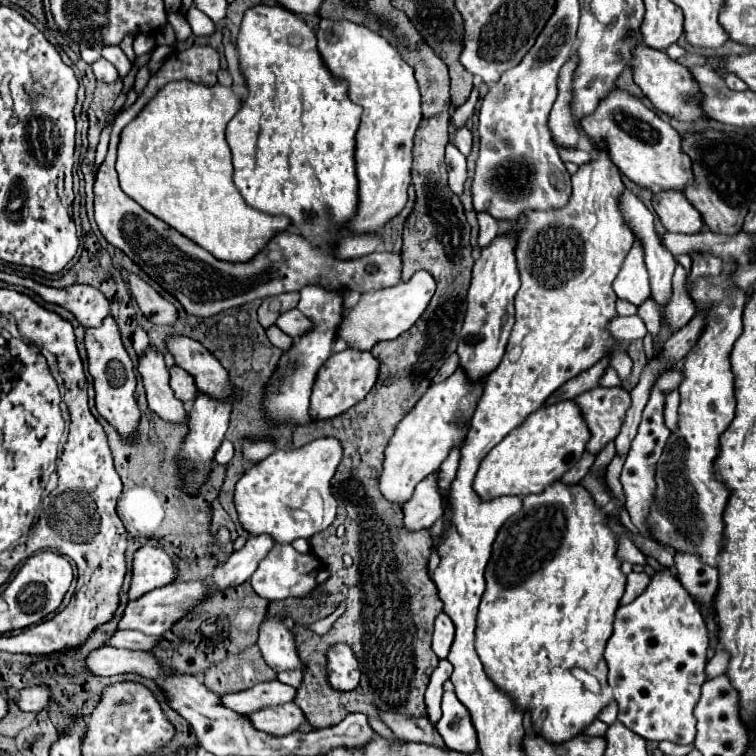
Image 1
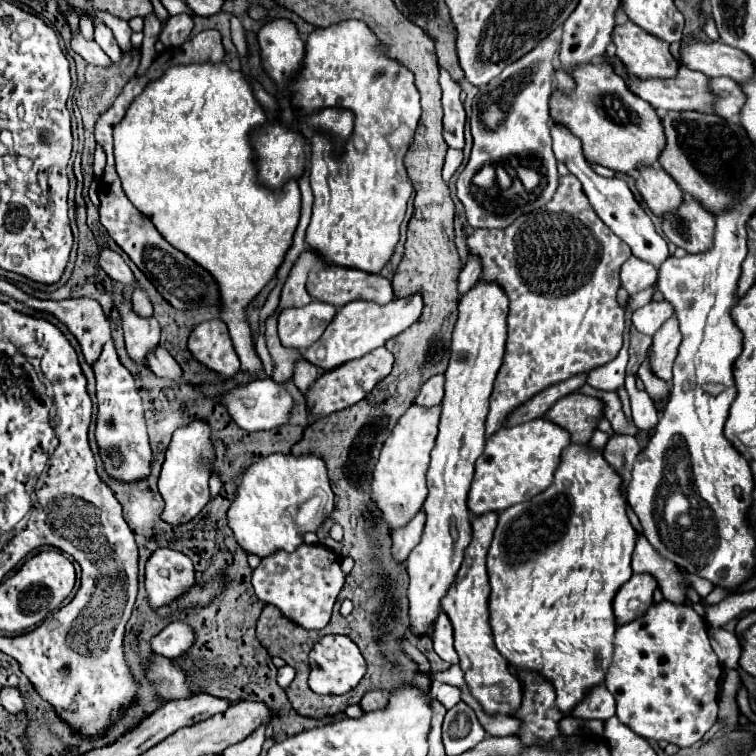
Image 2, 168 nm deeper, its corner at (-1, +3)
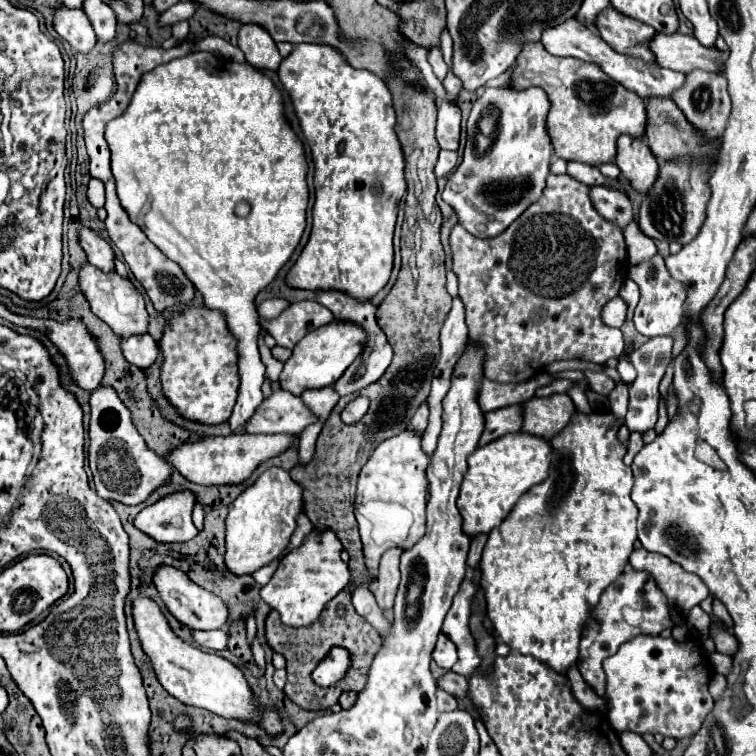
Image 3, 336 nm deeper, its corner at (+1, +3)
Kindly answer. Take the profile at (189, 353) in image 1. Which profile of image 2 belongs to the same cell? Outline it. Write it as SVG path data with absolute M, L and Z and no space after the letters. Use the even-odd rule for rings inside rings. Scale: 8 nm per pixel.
M258 379L258 381L250 381L244 387L232 389L230 395L224 399L224 403L234 423L248 433L272 431L272 429L288 425L292 417L292 409L294 409L292 395L286 391L284 385L278 385L272 379Z

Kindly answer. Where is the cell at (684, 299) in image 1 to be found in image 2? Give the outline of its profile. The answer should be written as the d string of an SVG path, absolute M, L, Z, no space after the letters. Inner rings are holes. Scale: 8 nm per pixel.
M676 317L668 319L658 333L654 333L652 337L652 347L650 347L650 357L648 357L648 365L652 369L652 373L664 381L670 381L672 377L672 365L674 359L678 355L678 345L682 341L682 335L678 331L678 321Z

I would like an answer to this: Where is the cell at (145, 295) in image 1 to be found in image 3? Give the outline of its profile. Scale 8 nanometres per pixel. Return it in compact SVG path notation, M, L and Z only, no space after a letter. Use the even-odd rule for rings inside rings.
M80 227L80 245L88 255L88 263L94 265L96 269L110 273L114 271L114 251L112 247L98 237L92 229L88 227Z

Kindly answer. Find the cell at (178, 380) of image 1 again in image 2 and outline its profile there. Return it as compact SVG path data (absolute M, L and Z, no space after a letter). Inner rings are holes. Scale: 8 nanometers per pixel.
M158 345L158 349L150 351L146 355L146 365L148 369L156 375L156 377L162 377L162 379L180 379L182 377L182 369L180 365L174 361L174 357Z

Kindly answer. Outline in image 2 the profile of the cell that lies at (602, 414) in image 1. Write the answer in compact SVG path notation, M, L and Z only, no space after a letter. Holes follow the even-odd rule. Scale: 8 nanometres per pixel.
M570 393L552 405L550 413L546 413L546 419L564 427L570 433L572 443L588 443L602 415L602 401L580 393Z

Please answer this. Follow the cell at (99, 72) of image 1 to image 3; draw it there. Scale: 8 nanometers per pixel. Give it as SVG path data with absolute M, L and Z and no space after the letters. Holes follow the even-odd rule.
M60 7L54 19L54 29L78 53L88 53L96 45L96 35L92 31L92 25L82 11Z

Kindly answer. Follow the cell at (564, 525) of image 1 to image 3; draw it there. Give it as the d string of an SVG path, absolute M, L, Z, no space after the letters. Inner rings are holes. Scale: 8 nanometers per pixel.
M598 411L594 415L582 415L576 413L576 425L568 425L568 429L564 429L564 433L560 433L560 437L554 437L550 443L554 447L554 455L552 455L552 463L550 463L550 475L546 481L542 481L540 485L534 485L518 503L516 507L510 511L510 515L488 533L488 543L484 547L482 553L482 561L480 561L480 569L482 569L482 587L486 591L486 603L488 603L488 619L494 625L494 631L498 635L498 639L502 643L506 643L510 649L520 651L522 655L532 655L538 661L542 661L544 665L548 665L552 671L566 675L566 671L578 661L580 657L580 639L584 633L586 623L590 623L592 619L592 611L600 601L600 595L604 593L604 589L616 581L626 565L628 565L628 557L634 551L634 543L636 543L636 519L638 519L638 509L634 505L634 501L630 499L630 489L632 489L632 471L630 467L626 467L622 463L622 457L626 453L626 449L620 445L616 433L618 433L620 423L616 421L616 417L612 417L610 413Z

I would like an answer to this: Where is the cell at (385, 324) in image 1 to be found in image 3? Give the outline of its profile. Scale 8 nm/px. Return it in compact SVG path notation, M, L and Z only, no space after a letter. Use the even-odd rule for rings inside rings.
M332 321L328 325L314 329L294 347L292 357L284 363L284 371L280 375L280 387L300 395L308 387L332 385L348 369L348 365L362 353L366 339L368 331L352 321Z

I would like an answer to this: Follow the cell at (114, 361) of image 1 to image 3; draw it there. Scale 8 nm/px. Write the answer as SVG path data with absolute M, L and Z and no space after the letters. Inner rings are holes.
M110 385L98 387L90 395L90 469L94 475L96 491L102 499L120 501L124 505L136 505L160 487L170 477L170 467L148 449L142 435L132 423L130 409L122 403L116 389Z

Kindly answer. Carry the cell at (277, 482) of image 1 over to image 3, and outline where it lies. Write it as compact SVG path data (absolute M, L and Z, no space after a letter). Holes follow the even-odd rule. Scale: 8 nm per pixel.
M282 467L266 469L230 505L226 517L226 565L232 573L254 573L278 559L296 529L296 517L304 513L304 487L292 481Z

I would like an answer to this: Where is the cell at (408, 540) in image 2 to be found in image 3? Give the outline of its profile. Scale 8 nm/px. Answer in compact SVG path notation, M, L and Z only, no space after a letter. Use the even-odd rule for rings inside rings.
M392 547L388 549L382 559L380 559L380 567L378 567L378 579L372 585L372 593L380 605L380 609L390 609L394 605L394 597L396 597L396 589L400 583L400 555L404 553L404 549Z

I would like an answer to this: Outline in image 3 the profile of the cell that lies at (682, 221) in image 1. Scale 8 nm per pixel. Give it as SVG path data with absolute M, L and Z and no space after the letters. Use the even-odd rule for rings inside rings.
M628 135L620 137L618 141L616 165L630 181L632 189L636 189L638 193L650 193L652 185L658 181L660 175L658 161L656 157L652 157L652 151L648 149L646 141L636 141Z

